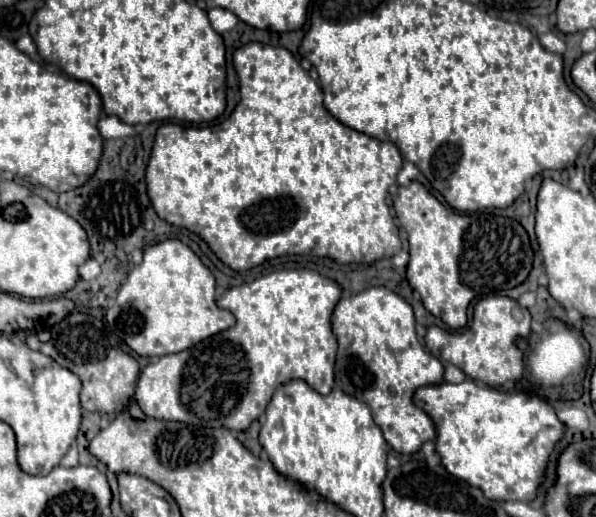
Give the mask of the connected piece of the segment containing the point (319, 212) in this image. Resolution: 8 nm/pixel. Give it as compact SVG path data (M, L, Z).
M250 42L234 52L234 66L240 78L240 102L230 118L226 118L222 124L210 124L210 126L180 126L180 124L164 124L156 132L152 156L146 168L146 180L148 180L148 196L152 196L152 206L156 208L156 214L174 224L188 228L202 236L212 252L228 264L232 270L250 270L266 260L286 256L286 254L304 254L318 257L334 258L341 264L348 263L372 263L374 260L390 258L396 252L400 252L402 242L398 236L398 226L392 220L390 208L386 204L386 194L392 184L396 184L396 174L404 166L404 158L400 150L392 142L380 142L376 138L370 138L362 132L356 132L352 128L346 128L342 122L338 122L326 108L324 108L324 94L320 86L310 78L310 74L298 64L298 60L292 56L290 50L282 46L270 46L262 42Z

